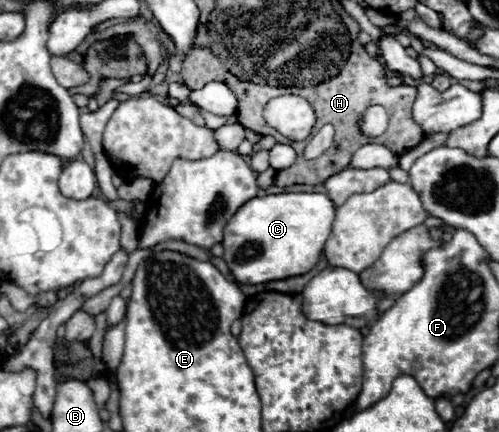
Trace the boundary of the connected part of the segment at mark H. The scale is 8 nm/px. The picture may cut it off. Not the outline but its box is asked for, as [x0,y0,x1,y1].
[275,44,425,186]

